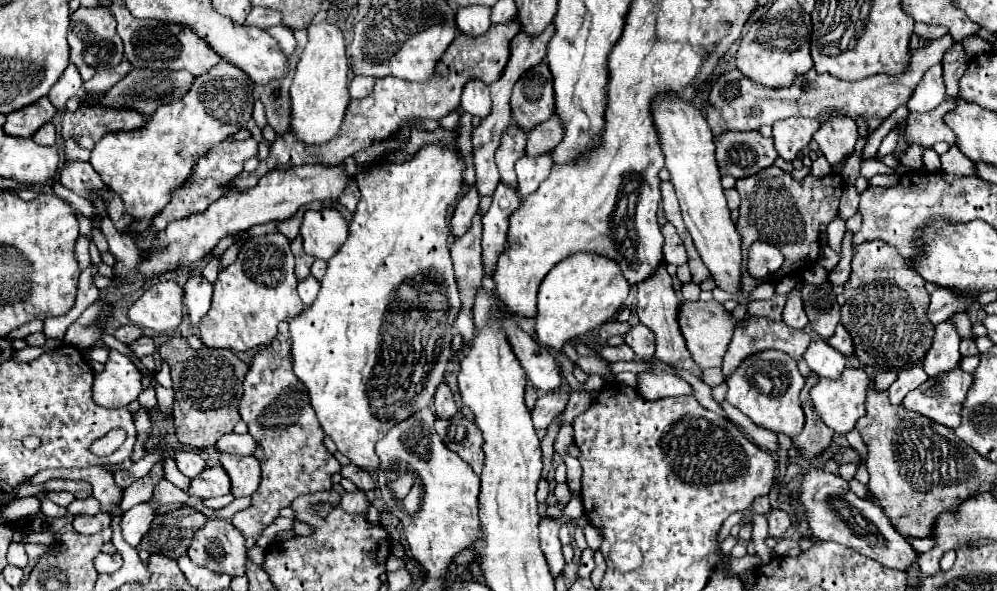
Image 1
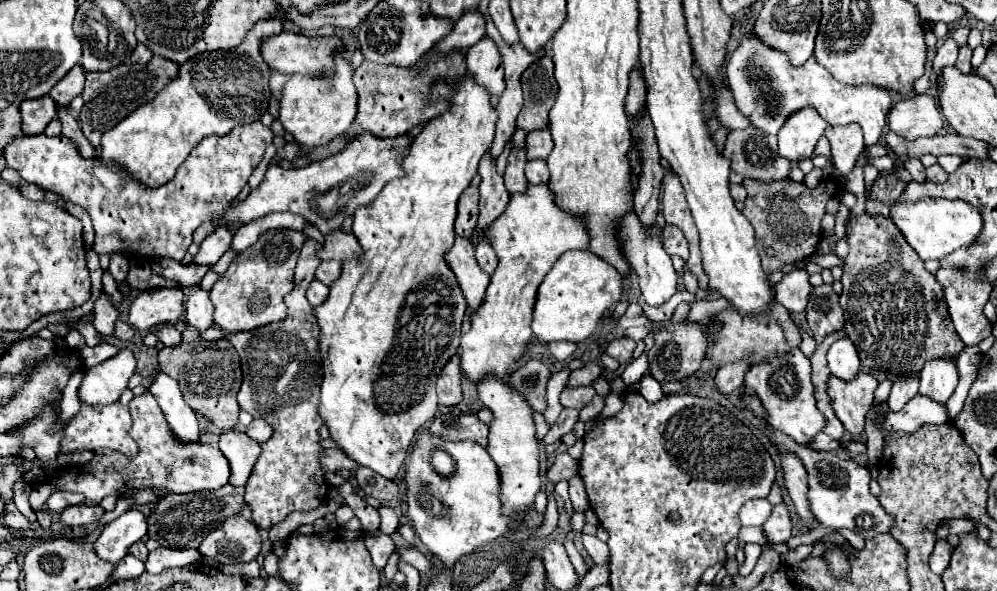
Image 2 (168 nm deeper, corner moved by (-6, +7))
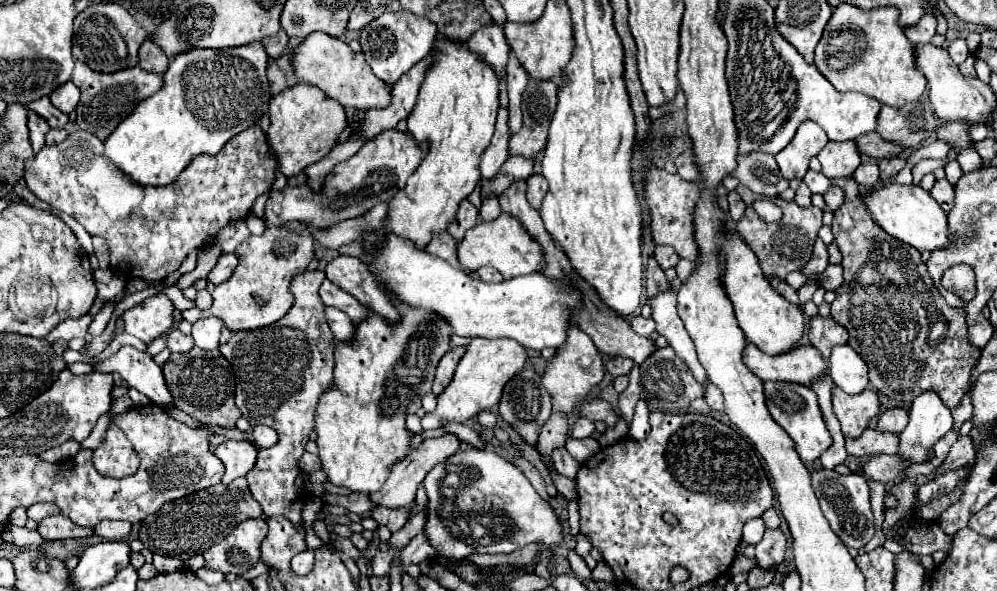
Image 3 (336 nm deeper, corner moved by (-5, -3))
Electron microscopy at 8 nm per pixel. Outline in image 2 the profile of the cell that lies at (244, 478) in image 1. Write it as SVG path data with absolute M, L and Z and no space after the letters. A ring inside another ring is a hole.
M228 430L220 436L218 446L220 446L222 454L228 458L230 468L232 468L230 484L232 486L246 486L248 476L252 474L252 468L254 468L254 464L258 462L260 454L262 454L260 444L256 444L244 432Z

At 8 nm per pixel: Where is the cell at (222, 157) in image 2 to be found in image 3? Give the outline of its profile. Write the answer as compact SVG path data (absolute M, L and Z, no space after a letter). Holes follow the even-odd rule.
M249 126L231 138L223 150L215 156L197 156L173 184L167 186L139 186L127 174L123 174L103 152L103 142L95 134L83 130L71 132L57 146L43 146L39 154L27 160L25 182L27 188L53 208L73 216L89 234L103 236L109 244L111 270L129 274L129 278L163 280L167 274L175 272L191 250L199 250L203 244L213 244L223 226L245 218L255 198L267 192L275 180L275 160L267 154L269 146L265 134L259 126Z

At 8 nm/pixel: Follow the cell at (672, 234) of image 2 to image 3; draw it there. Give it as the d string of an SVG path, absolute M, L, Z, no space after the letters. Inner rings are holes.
M655 246L653 258L655 258L655 260L657 260L657 264L661 266L661 270L667 270L667 268L675 266L675 264L677 264L677 260L679 260L677 252L675 252L671 246Z

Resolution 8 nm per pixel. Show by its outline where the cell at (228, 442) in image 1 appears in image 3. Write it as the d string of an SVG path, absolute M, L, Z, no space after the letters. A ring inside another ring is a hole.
M255 426L255 428L253 428L253 440L255 440L261 448L271 448L271 446L279 440L279 436L277 436L277 432L275 432L273 428L269 428L269 426Z

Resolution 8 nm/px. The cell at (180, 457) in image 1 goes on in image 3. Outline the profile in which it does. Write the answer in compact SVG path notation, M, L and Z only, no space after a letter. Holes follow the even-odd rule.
M121 346L117 354L109 356L101 364L94 364L93 368L97 372L119 374L131 388L137 388L141 394L149 396L157 406L173 406L161 368L149 354L143 354L133 346Z

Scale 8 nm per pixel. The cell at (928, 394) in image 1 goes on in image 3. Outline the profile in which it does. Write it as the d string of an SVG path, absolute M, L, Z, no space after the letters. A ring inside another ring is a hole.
M865 430L859 438L845 438L847 454L851 456L875 456L875 454L895 454L899 438L881 430Z

